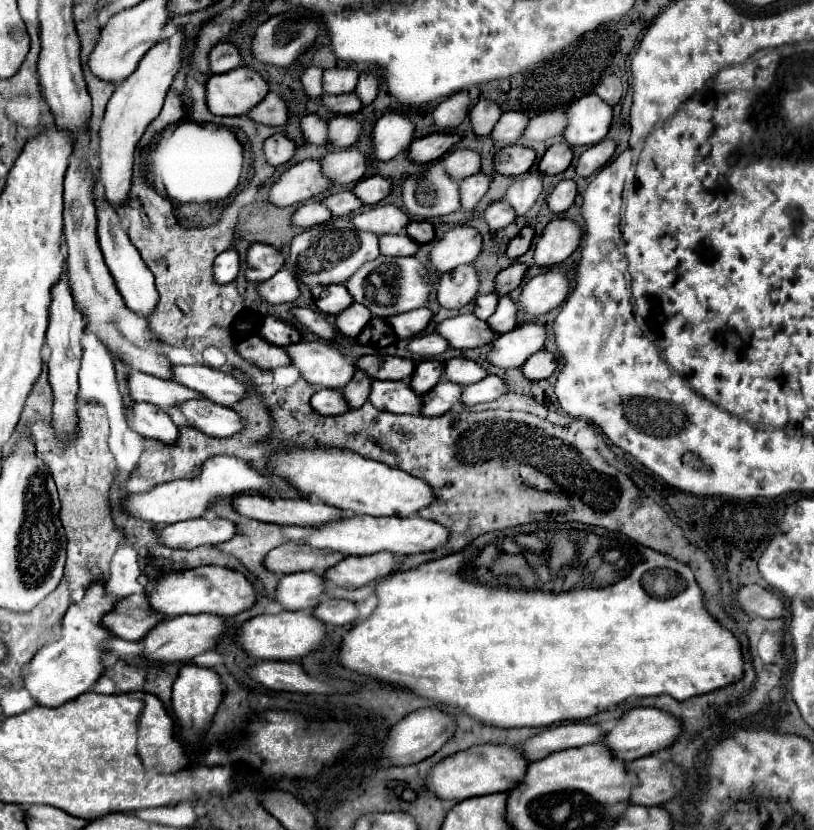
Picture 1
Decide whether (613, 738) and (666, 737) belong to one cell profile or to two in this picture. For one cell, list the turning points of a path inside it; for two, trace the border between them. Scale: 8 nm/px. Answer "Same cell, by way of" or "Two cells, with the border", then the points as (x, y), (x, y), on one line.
Same cell, by way of (635, 739)

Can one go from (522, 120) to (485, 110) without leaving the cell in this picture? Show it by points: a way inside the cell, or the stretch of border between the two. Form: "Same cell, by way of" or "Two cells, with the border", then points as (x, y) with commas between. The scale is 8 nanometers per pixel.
Two cells, with the border (491, 136), (492, 129), (494, 128), (494, 125), (496, 125), (496, 123), (500, 120), (500, 117), (502, 116), (503, 112)

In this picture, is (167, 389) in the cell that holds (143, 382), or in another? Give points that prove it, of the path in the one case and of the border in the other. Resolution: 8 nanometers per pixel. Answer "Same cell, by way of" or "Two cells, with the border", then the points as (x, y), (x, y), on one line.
Same cell, by way of (155, 389)

